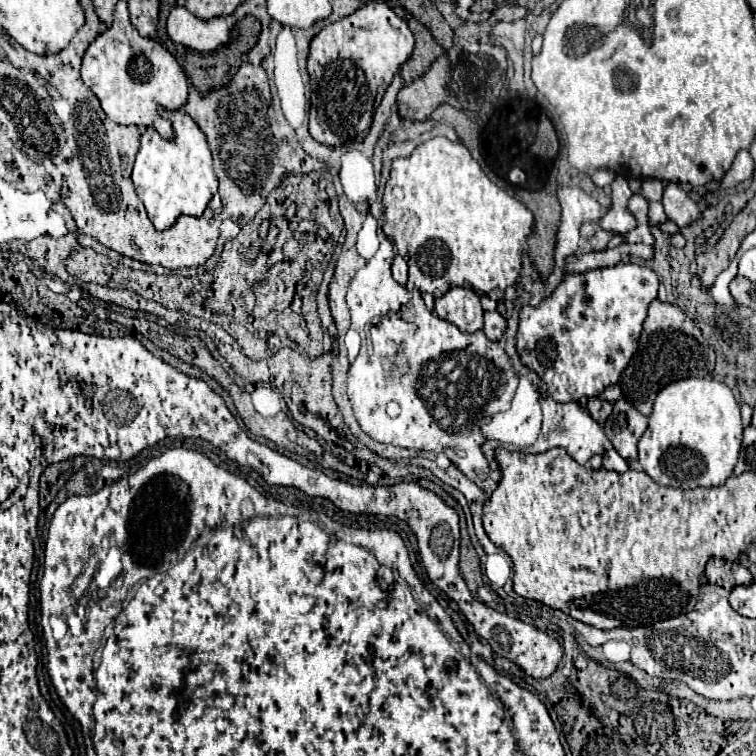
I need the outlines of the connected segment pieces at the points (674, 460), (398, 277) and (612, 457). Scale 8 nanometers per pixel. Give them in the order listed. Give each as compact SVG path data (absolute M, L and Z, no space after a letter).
M681 379L659 391L649 427L639 439L639 465L659 485L695 489L721 487L733 475L743 425L739 405L725 383L713 379Z
M395 255L395 259L393 259L393 279L399 285L407 283L407 263L405 263L405 259L401 255Z
M611 449L611 451L607 451L607 453L603 455L603 467L605 467L605 469L613 469L613 471L617 471L617 473L625 473L625 471L629 469L627 461L625 461L615 449Z

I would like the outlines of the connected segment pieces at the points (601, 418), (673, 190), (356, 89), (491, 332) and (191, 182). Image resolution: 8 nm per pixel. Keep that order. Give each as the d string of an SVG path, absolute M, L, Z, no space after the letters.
M589 397L587 399L587 411L591 413L591 417L597 421L597 423L605 423L605 419L611 415L613 411L613 403L611 401L605 401L605 399L599 399L599 397Z
M667 185L665 193L663 193L663 205L665 205L665 213L671 221L675 221L679 227L687 227L693 221L701 219L701 209L697 207L697 203L677 185Z
M371 1L361 9L357 9L353 15L323 27L321 33L311 41L311 53L307 61L307 71L311 79L311 89L313 89L311 117L309 117L311 137L329 147L341 147L345 143L363 141L369 133L377 99L383 97L395 73L411 57L411 53L413 53L411 29L383 1Z
M491 311L491 313L485 313L485 335L491 339L491 341L499 341L503 337L507 329L507 321L497 313L497 311Z
M169 111L165 113L165 119L171 121L175 129L175 139L167 141L159 137L155 129L145 129L133 167L135 191L143 201L151 223L159 231L169 229L179 215L201 217L211 197L217 193L213 159L203 131L185 111Z

